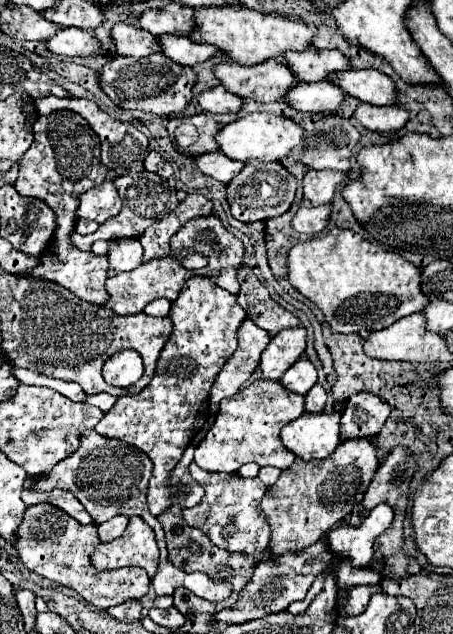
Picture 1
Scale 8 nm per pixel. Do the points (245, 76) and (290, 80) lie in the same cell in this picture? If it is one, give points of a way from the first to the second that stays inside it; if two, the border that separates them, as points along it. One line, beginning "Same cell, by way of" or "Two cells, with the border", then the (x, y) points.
Same cell, by way of (246, 74)

